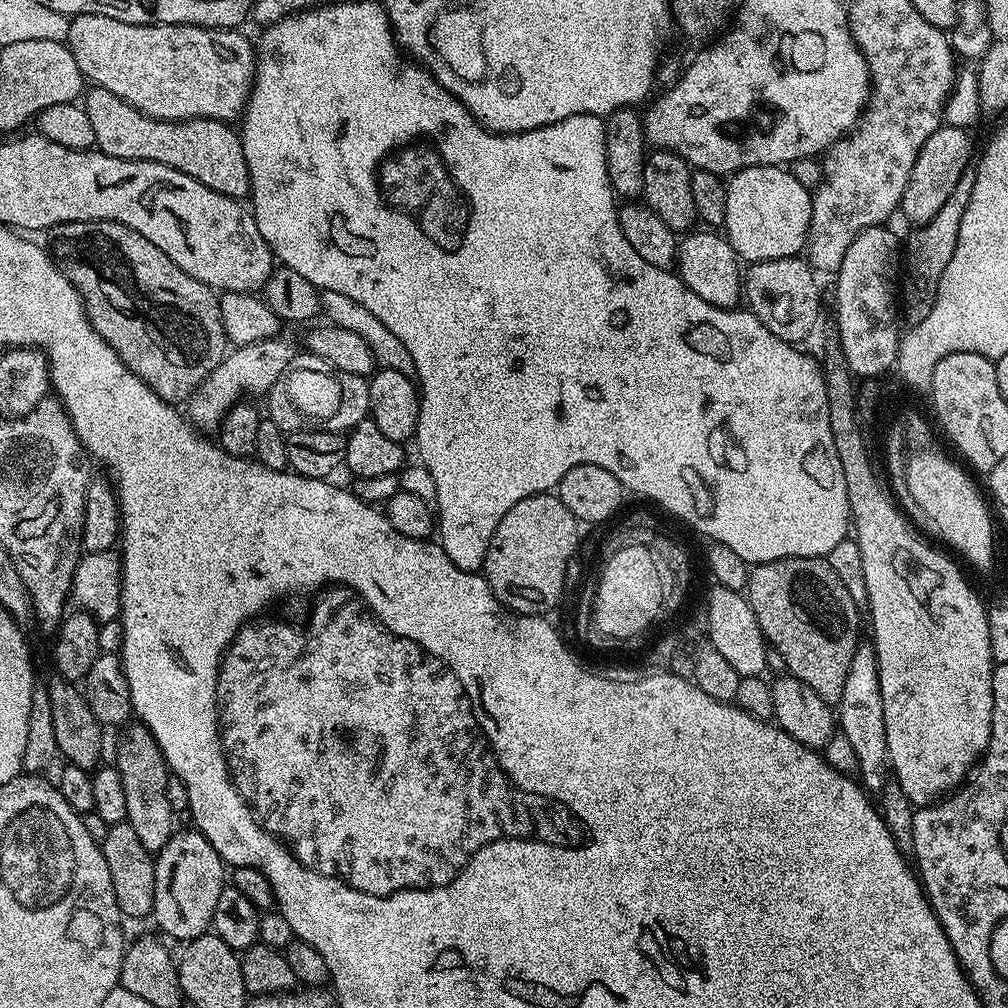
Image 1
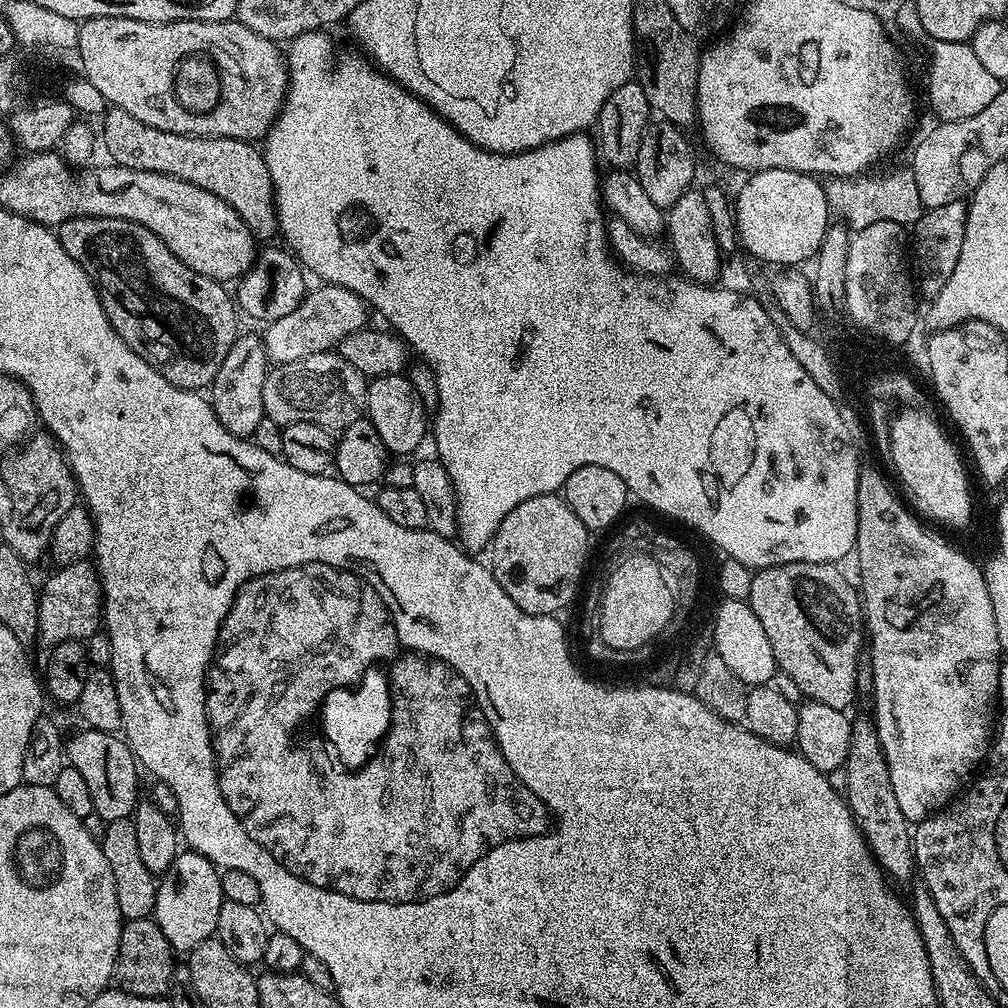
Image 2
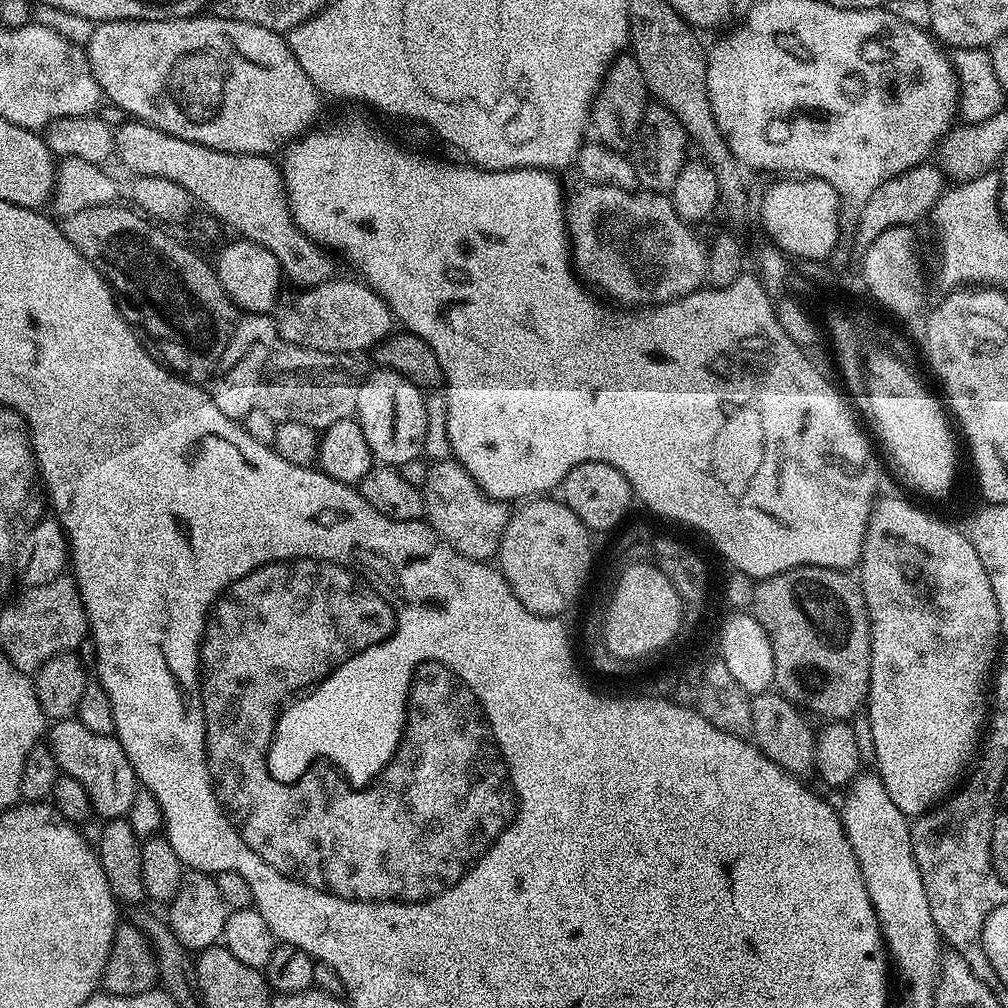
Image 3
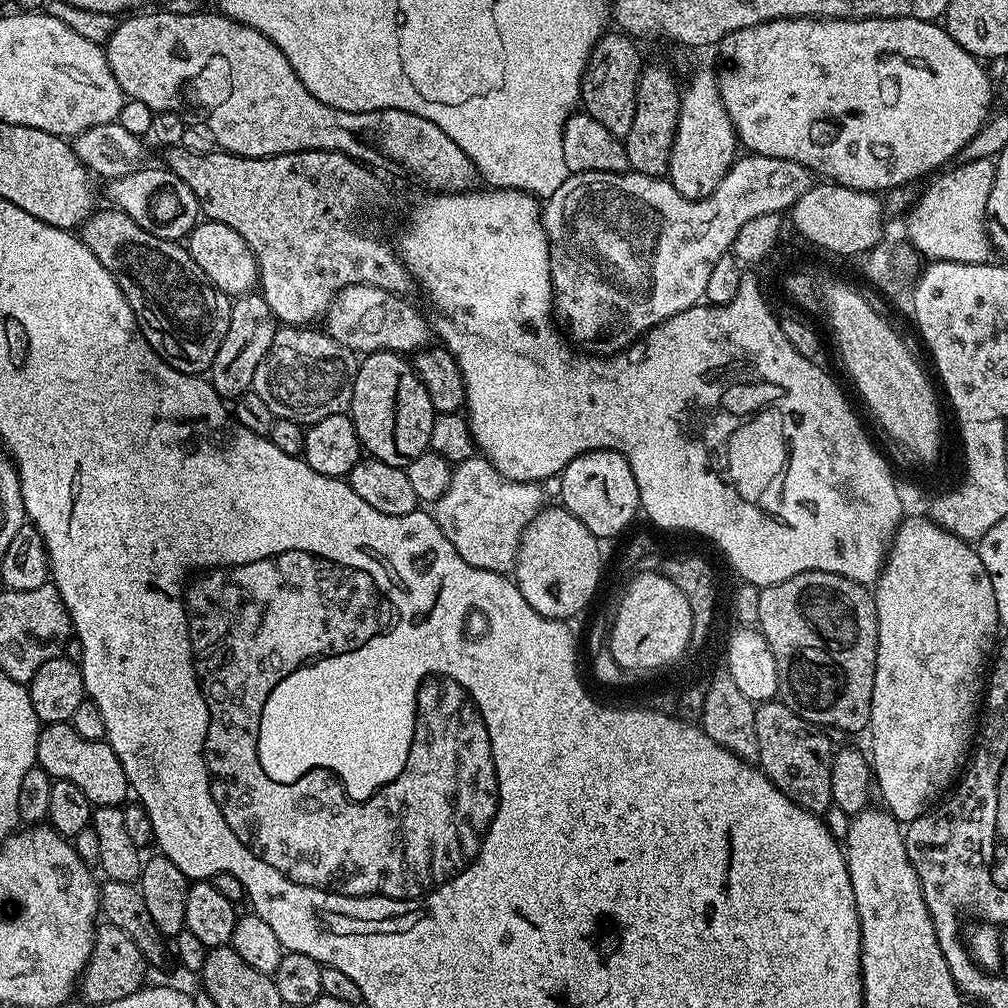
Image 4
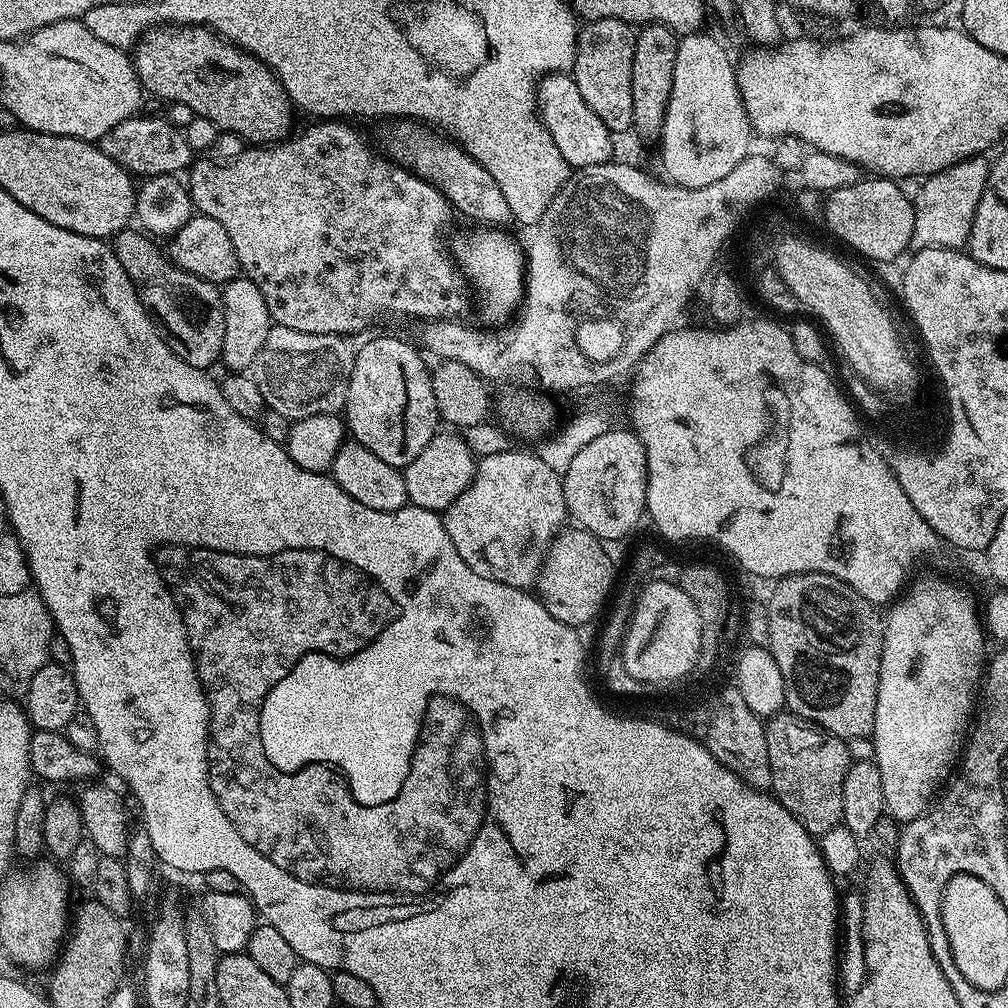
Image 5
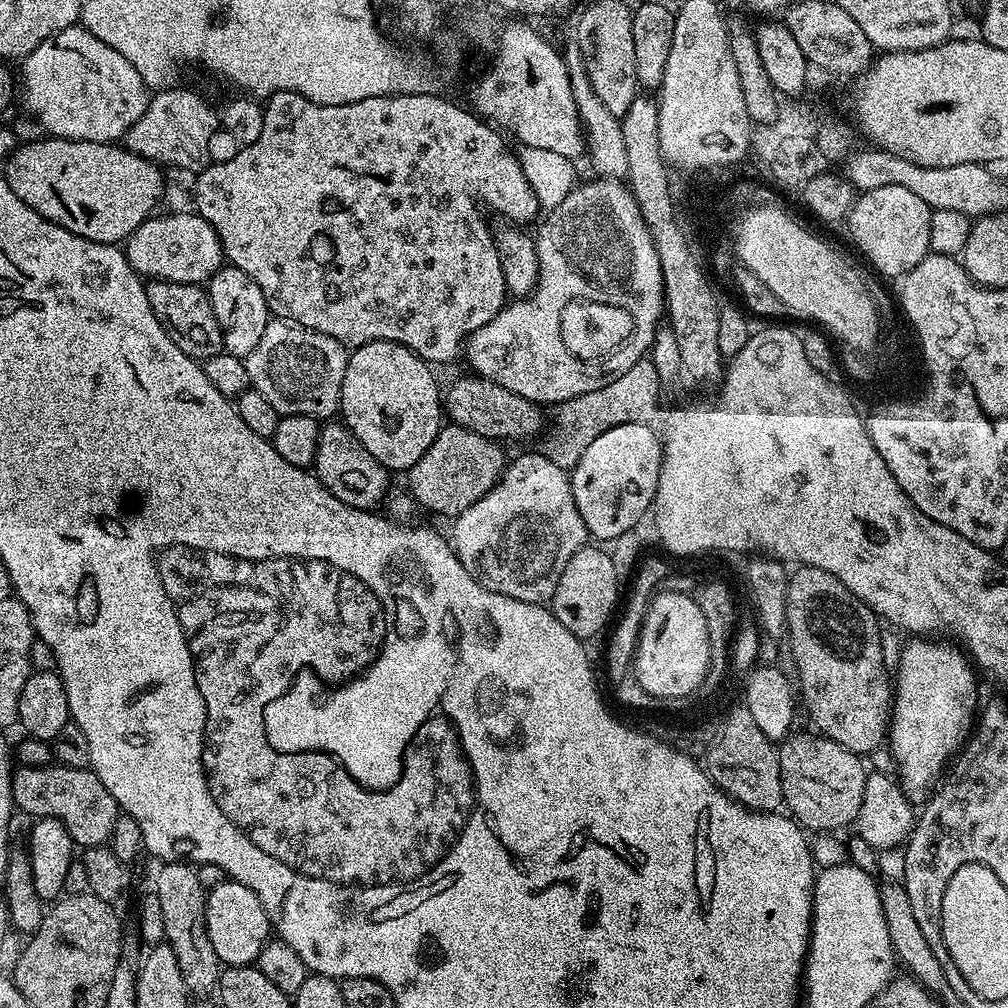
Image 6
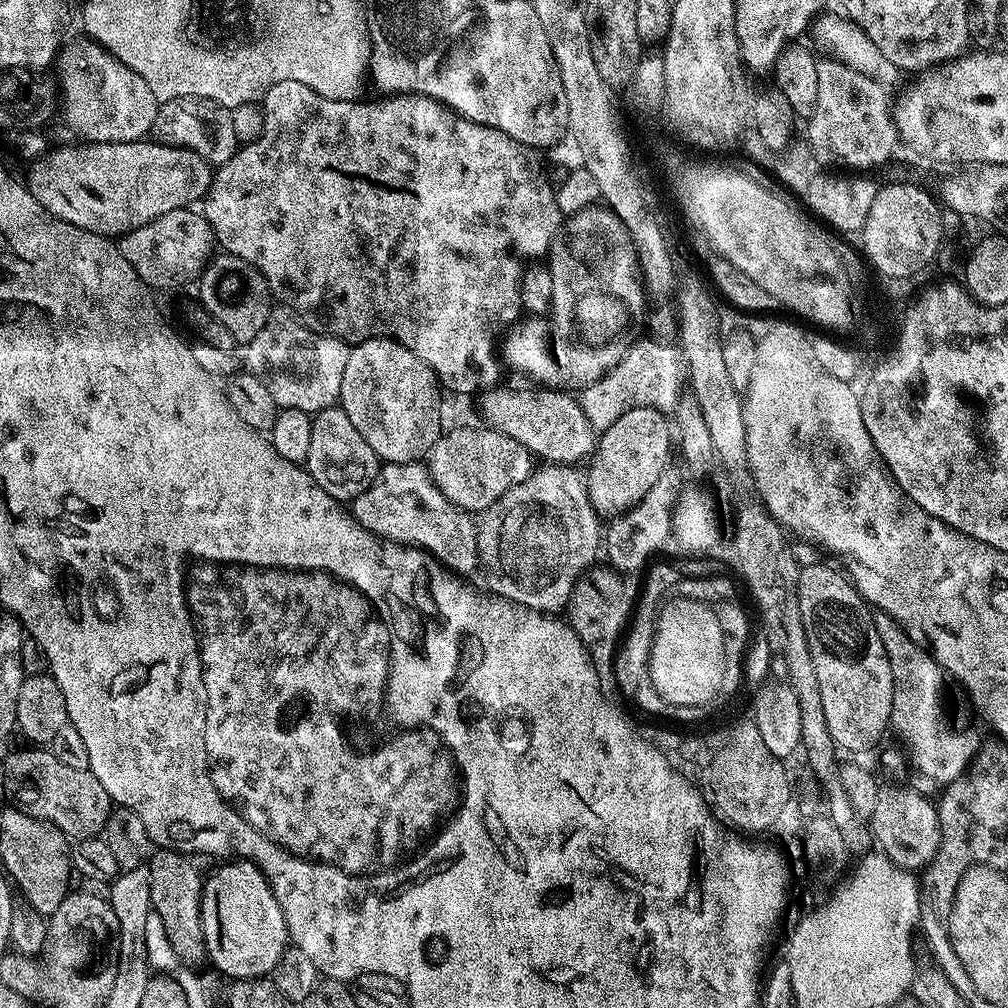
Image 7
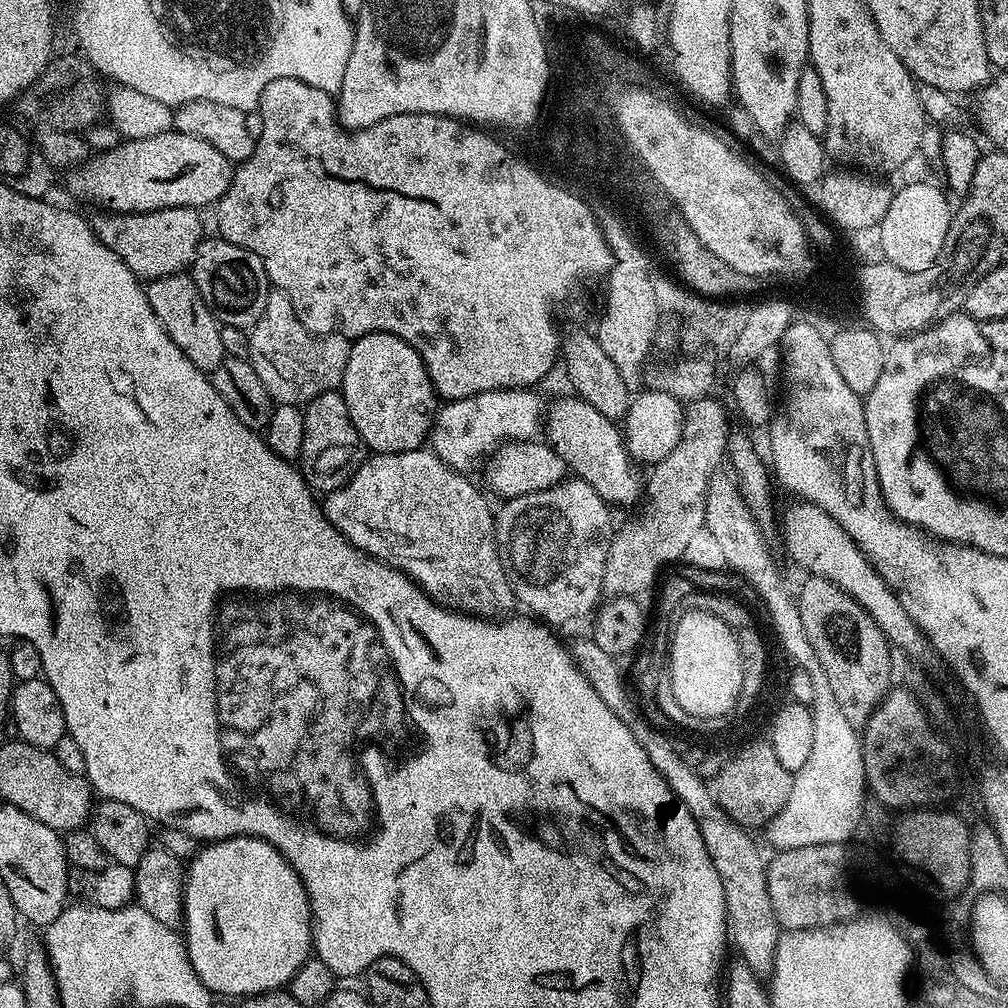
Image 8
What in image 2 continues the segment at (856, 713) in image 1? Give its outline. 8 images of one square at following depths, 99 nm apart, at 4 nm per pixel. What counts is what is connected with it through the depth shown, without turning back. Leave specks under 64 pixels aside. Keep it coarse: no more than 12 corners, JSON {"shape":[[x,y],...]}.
{"shape":[[871,719],[852,720],[843,795],[893,881],[914,876],[914,836]]}

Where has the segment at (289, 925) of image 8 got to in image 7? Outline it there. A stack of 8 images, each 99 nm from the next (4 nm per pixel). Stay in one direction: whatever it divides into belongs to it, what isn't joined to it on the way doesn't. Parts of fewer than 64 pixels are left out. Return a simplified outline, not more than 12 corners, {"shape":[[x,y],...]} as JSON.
{"shape":[[257,864],[203,881],[208,964],[232,982],[275,972],[290,947]]}

